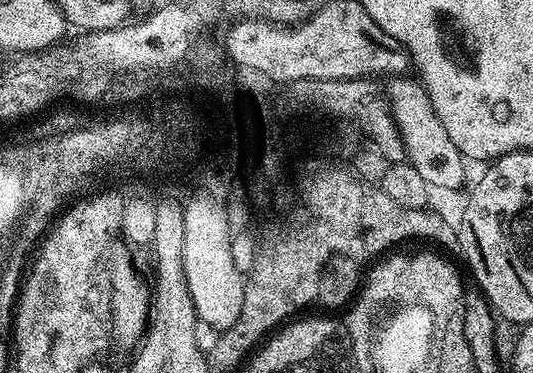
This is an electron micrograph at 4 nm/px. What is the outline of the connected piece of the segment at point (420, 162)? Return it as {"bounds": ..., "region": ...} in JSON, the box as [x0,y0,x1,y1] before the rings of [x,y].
{"bounds":[388,76,467,190],"region":[[[398,76],[391,82],[394,83],[388,86],[390,111],[402,134],[410,165],[416,168],[416,172],[420,172],[427,187],[439,186],[442,190],[460,189],[466,182],[467,159],[463,158],[456,144],[452,144],[448,132],[444,132],[444,124],[440,124],[440,116],[436,116],[432,100],[422,87],[421,81],[410,76]]]}

